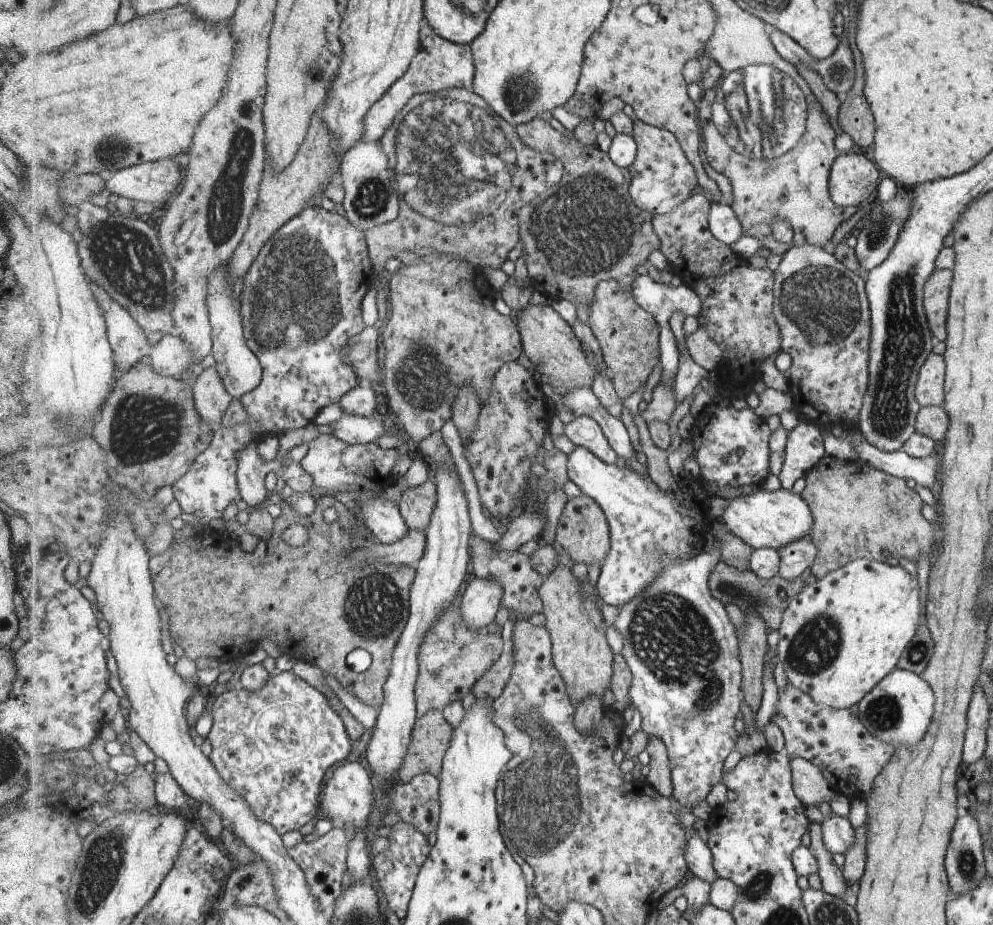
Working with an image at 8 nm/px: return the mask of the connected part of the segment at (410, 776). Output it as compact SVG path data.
M433 709L419 718L412 734L409 754L399 771L399 782L410 783L417 775L427 773L439 777L454 731L442 710Z

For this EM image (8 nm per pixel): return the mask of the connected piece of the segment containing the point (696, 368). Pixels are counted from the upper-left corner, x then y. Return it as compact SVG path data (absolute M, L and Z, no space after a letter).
M684 334L677 336L677 342L679 342L679 348L681 348L680 369L674 382L678 404L681 404L685 398L693 395L695 388L701 384L701 380L708 379L711 374L691 358L691 354L689 354L685 345Z

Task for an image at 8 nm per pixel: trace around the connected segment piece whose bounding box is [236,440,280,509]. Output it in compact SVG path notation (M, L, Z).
M257 442L246 444L243 452L239 454L239 467L236 475L240 485L242 499L249 505L249 508L257 508L265 505L269 498L266 476L271 471L276 471L280 460L265 460L258 451Z

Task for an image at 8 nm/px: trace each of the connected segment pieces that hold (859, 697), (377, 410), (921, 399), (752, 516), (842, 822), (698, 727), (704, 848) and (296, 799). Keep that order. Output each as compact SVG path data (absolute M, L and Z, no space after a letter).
M860 559L851 561L845 567L838 568L836 571L831 571L822 579L813 579L803 589L801 594L798 594L787 607L786 613L782 618L780 628L780 641L778 644L778 658L782 662L782 666L787 674L789 682L793 683L797 688L810 694L818 703L825 704L826 707L834 709L846 709L849 707L857 707L860 703L884 678L888 672L895 669L895 662L903 652L905 645L909 639L915 634L917 627L922 622L922 608L919 602L920 586L916 577L910 576L903 568L896 566L890 567L882 561L872 561L871 559Z
M358 386L347 392L338 402L345 413L362 417L391 416L389 397L375 394L373 388Z
M929 355L920 366L914 399L922 406L939 407L944 402L944 357Z
M781 486L776 491L756 492L749 496L734 498L724 510L723 524L754 549L777 549L798 540L810 538L814 514L809 503L795 492Z
M831 814L823 820L823 834L826 847L833 853L846 855L856 843L856 829L847 817Z
M715 538L714 547L708 553L701 552L666 567L648 589L619 610L613 624L623 636L621 653L634 676L629 694L632 707L641 714L641 729L667 745L674 797L685 808L708 800L713 787L724 779L723 764L736 750L740 738L740 732L735 730L735 718L745 698L740 642L733 622L725 613L726 604L713 596L710 587L711 573L721 561L721 542Z
M697 831L687 834L687 838L688 844L685 856L688 860L690 871L694 876L714 883L719 876L714 867L712 848L708 845L708 841L705 842Z
M290 670L271 677L269 682L257 692L251 692L238 686L236 690L221 693L215 698L211 712L213 714L213 725L207 735L212 746L209 757L214 767L223 777L223 780L228 782L231 788L234 788L249 803L256 817L263 822L272 824L277 829L277 832L280 832L281 836L287 834L287 832L293 832L293 830L303 828L307 822L314 822L318 818L317 814L319 814L319 798L322 798L321 790L323 790L321 784L323 784L325 774L331 772L331 766L335 768L338 764L346 762L347 756L351 754L351 750L353 750L354 747L351 746L352 739L348 735L348 732L345 732L345 721L340 714L337 714L337 712L331 708L331 704L329 704L329 700L325 698L325 695L314 686L309 686L306 680L296 676L293 671Z

